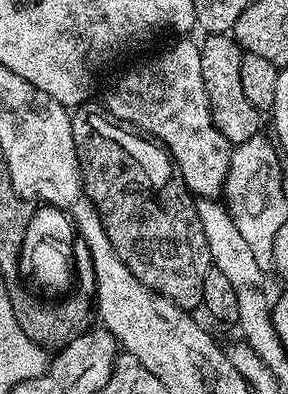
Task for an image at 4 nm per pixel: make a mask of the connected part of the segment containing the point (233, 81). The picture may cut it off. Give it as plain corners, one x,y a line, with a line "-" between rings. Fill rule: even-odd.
209,33
199,42
200,66
202,67
202,83
206,83
206,95
210,99
210,115
214,119
214,127
222,131
229,145
235,147
246,143
251,137
261,132
261,110
246,99
242,91
242,59
244,53
236,38
228,33

